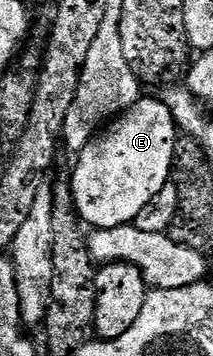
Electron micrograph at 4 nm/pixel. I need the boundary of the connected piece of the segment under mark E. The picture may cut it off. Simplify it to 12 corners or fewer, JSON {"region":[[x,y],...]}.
{"region":[[136,101],[77,153],[94,230],[133,224],[171,183],[179,129]]}

